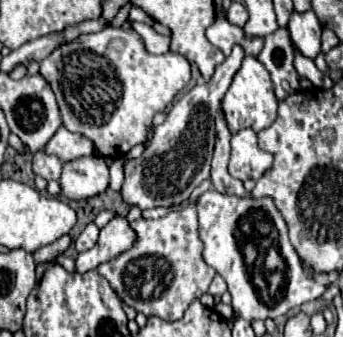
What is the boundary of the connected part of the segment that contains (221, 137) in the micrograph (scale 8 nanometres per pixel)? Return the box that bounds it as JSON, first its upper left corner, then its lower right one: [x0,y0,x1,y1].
[210,111,246,195]

